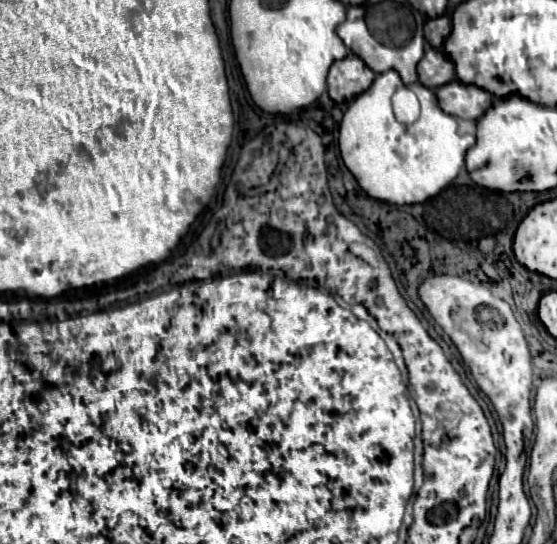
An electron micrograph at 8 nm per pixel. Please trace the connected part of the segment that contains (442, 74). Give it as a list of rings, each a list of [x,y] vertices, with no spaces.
[[[426,47],[422,61],[418,63],[418,81],[424,87],[438,89],[440,85],[454,79],[454,63],[434,47]]]

